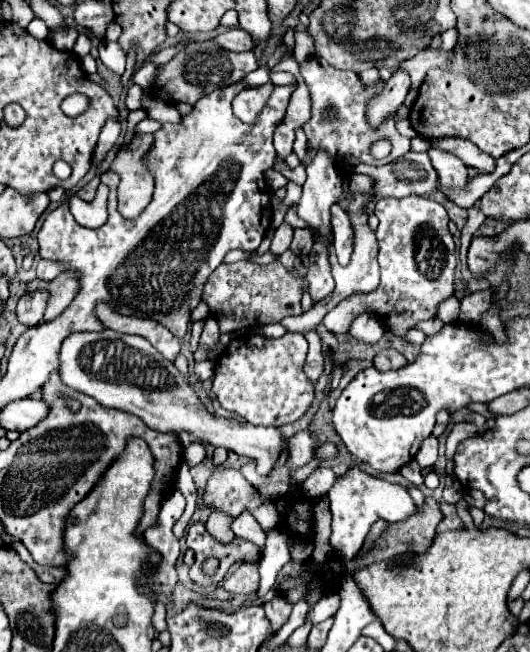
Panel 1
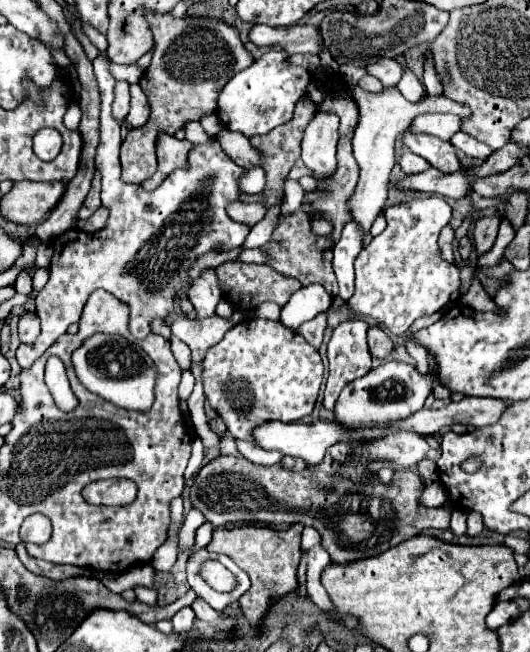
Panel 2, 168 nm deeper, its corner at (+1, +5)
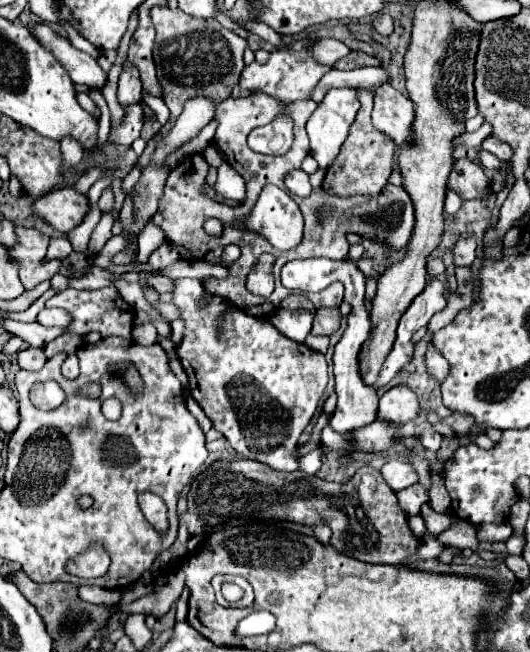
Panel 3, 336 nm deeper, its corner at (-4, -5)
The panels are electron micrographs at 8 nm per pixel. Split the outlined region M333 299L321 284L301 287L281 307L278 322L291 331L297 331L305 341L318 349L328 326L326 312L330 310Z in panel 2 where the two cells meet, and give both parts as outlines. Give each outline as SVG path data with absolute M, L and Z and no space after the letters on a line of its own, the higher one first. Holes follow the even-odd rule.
M321 284L301 287L291 295L285 306L281 307L281 317L278 322L289 330L296 331L303 322L308 322L317 314L330 310L333 299Z
M321 313L317 314L315 318L308 320L308 322L303 322L296 331L300 336L303 336L305 341L313 345L315 349L318 349L322 345L323 332L325 332L327 326L327 314Z

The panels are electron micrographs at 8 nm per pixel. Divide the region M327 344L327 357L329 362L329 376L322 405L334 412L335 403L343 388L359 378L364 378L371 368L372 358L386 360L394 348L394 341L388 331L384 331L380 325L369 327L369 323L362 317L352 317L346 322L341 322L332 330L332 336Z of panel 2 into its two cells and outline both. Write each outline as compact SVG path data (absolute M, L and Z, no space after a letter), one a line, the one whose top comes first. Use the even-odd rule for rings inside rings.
M352 317L346 322L341 322L332 330L332 336L328 342L329 344L327 344L329 376L324 391L325 398L322 401L322 405L331 412L334 412L335 403L343 388L350 384L350 382L364 378L372 370L372 356L370 356L370 350L367 345L367 332L369 328L369 323L364 321L362 317Z
M376 325L368 329L367 345L372 358L386 360L394 348L394 341L388 331L384 331L380 325Z

